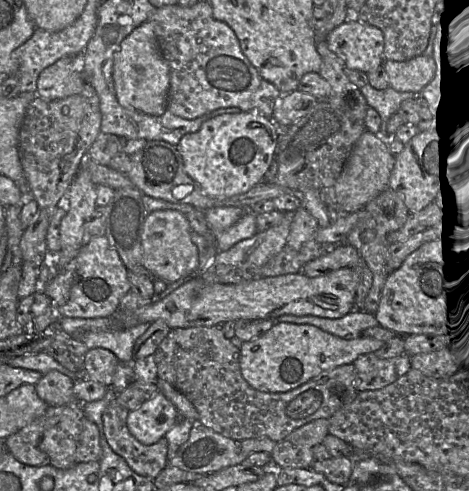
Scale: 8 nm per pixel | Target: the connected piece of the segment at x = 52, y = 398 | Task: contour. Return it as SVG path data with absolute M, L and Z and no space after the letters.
M57 370L42 375L35 387L37 396L49 406L77 403L73 392L74 380Z

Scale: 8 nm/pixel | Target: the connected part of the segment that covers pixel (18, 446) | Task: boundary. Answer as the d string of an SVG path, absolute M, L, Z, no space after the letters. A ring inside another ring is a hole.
M44 417L34 419L24 428L8 436L4 443L8 451L19 462L30 466L49 464L49 456L39 448L44 432Z

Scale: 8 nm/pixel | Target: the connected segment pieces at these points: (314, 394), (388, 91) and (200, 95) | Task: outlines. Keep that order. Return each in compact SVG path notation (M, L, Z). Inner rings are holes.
M222 325L171 329L154 353L158 379L182 392L197 409L200 422L215 432L236 440L267 436L278 442L314 419L329 419L340 407L355 398L353 363L324 370L302 385L285 392L263 392L251 387L241 374L240 349L225 337Z
M369 83L364 85L360 91L365 97L368 106L379 113L381 118L379 132L385 139L392 137L387 134L387 122L389 118L398 111L404 100L415 98L419 95L419 93L414 92L398 92L391 87L377 90Z
M197 1L191 7L175 4L158 8L147 22L153 23L160 51L169 66L168 111L193 120L220 108L235 107L242 112L258 109L264 117L272 119L275 101L282 94L275 85L264 80L244 56L232 29L213 18L208 1Z

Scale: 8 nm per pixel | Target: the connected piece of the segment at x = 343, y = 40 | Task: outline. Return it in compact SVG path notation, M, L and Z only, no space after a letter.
M359 20L339 25L328 35L327 44L347 68L364 73L374 72L385 61L382 31Z

